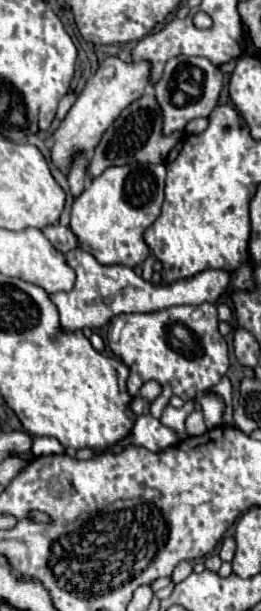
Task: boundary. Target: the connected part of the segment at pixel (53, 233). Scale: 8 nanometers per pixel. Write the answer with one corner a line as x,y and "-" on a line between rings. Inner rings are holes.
46,225
42,229
42,233
46,235
46,239
62,253
66,251
72,251
78,247
78,241
76,241
76,235
72,235
72,231
66,227
66,225

